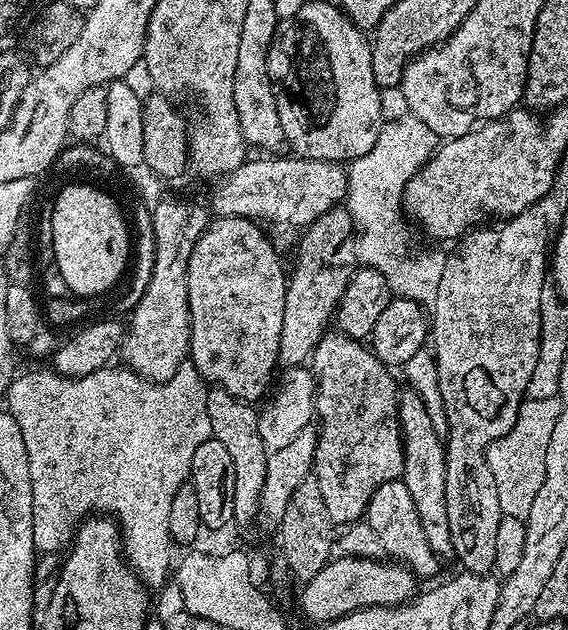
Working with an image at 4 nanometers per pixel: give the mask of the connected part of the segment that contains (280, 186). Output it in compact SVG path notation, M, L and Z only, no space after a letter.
M298 157L259 158L263 159L248 158L238 169L222 176L214 184L216 187L211 191L209 207L216 216L256 221L268 219L283 227L306 229L346 200L347 173L344 164Z

